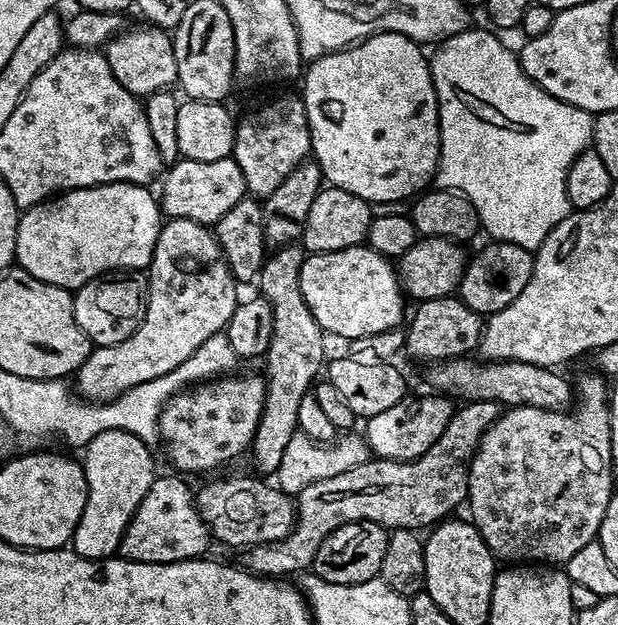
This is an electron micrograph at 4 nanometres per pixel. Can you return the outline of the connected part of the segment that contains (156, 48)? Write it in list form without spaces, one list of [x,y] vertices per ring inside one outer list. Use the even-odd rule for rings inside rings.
[[[138,23],[135,29],[123,28],[122,32],[114,34],[104,46],[104,52],[108,59],[108,67],[112,67],[112,75],[120,82],[132,96],[144,99],[153,93],[159,93],[162,89],[170,89],[177,82],[178,72],[176,71],[176,55],[174,54],[174,38],[165,29],[149,23]]]

